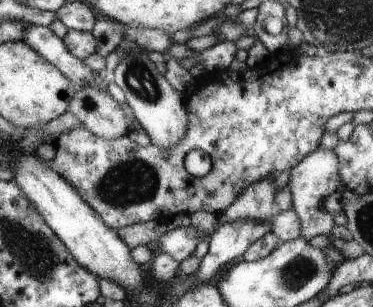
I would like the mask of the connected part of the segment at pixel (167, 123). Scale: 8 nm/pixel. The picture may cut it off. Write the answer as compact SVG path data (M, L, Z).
M124 40L117 48L120 52L120 64L116 66L111 80L124 92L126 102L134 113L134 123L146 130L151 144L160 150L168 150L176 146L180 140L186 138L188 132L188 106L185 96L170 85L156 65L150 61L148 52L143 48L138 52L126 52Z

